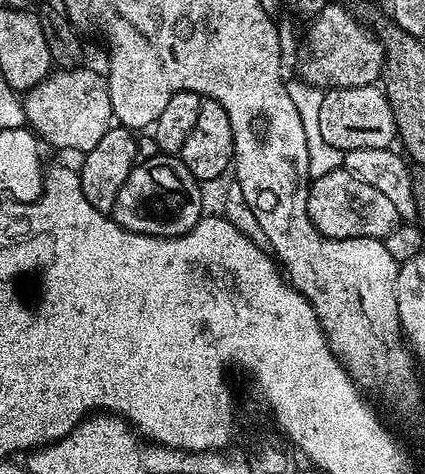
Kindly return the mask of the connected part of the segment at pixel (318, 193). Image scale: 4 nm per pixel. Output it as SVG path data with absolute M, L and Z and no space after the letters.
M330 167L318 178L311 180L306 194L306 210L312 223L325 237L348 239L349 237L386 238L399 224L400 218L396 207L376 187L368 187L356 175L344 167Z

